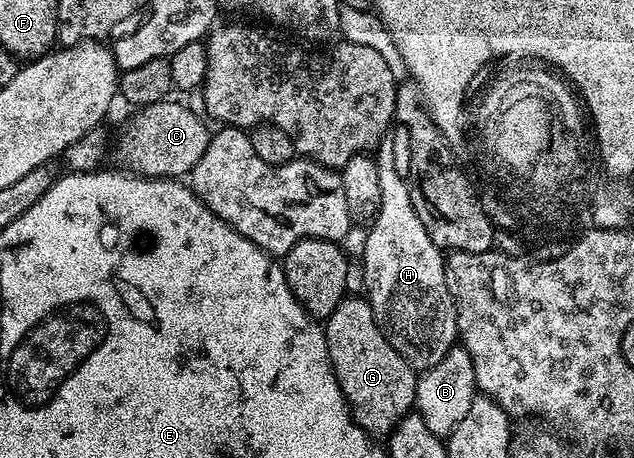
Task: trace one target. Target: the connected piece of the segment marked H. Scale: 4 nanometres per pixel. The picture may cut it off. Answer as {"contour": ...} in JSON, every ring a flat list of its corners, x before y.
{"contour":[[383,140,376,147,376,161,380,172,380,212,369,227,370,235,364,239,364,254,360,259,366,273,365,297,368,299,376,324,384,332,388,344,400,352,400,356,416,372,435,366,456,344,458,317,454,297,448,292,446,283,446,259,443,251,428,236,416,208,412,204,409,181,398,171,398,154,390,140]]}

